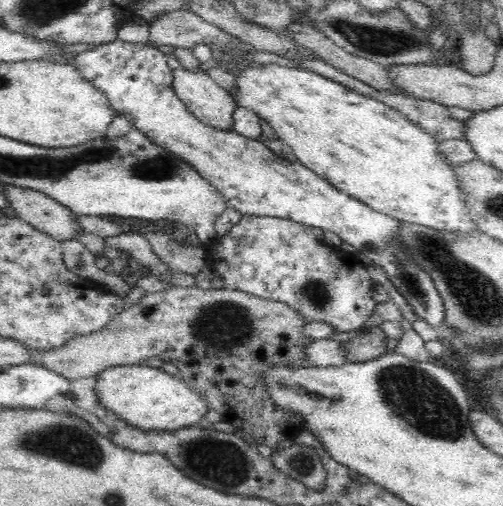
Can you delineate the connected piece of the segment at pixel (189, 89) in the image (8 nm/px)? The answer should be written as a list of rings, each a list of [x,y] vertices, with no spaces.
[[[174,69],[174,92],[196,119],[216,130],[232,131],[237,104],[204,72]]]

